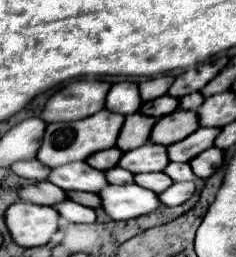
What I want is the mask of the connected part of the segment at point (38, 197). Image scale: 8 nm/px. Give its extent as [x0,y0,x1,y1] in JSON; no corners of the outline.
[18,181,66,205]

